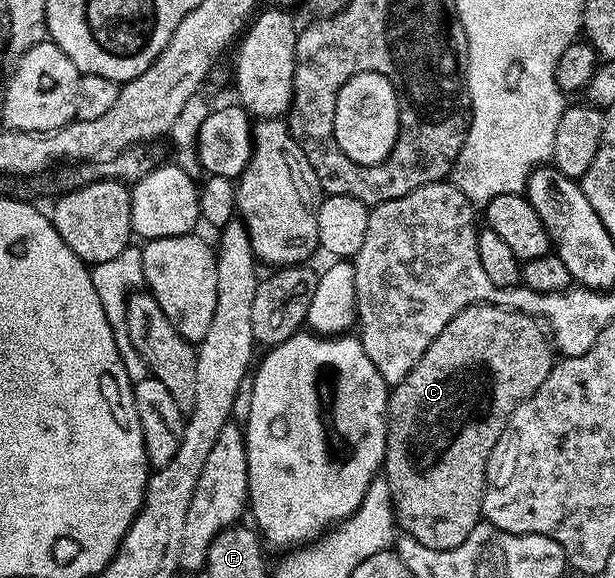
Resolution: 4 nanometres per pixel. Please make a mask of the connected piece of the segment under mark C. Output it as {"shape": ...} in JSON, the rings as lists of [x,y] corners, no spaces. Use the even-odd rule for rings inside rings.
{"shape":[[[472,304],[450,322],[446,322],[446,330],[442,330],[442,334],[438,334],[438,338],[430,342],[426,354],[418,358],[410,374],[406,374],[406,378],[402,378],[402,382],[388,393],[388,433],[382,472],[390,486],[392,511],[396,513],[396,524],[403,535],[413,536],[418,542],[422,542],[422,546],[430,546],[430,550],[450,550],[454,546],[462,546],[462,542],[470,538],[470,530],[474,530],[474,526],[482,520],[482,498],[484,485],[488,483],[488,460],[492,451],[496,449],[496,444],[502,438],[508,419],[514,414],[516,407],[526,398],[530,398],[534,390],[542,386],[542,382],[546,382],[546,374],[550,374],[553,363],[554,345],[545,325],[537,317],[525,312],[503,308],[497,304]]]}

